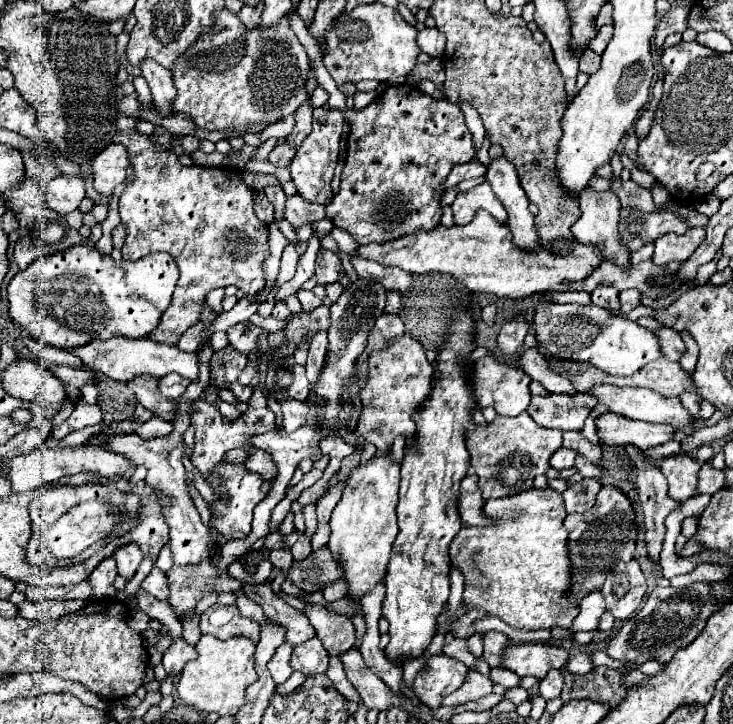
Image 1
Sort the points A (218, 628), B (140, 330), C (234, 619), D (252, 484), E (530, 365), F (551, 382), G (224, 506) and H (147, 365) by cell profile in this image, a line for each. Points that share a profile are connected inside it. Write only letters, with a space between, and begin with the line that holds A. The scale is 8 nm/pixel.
A C
B
D G
E F
H

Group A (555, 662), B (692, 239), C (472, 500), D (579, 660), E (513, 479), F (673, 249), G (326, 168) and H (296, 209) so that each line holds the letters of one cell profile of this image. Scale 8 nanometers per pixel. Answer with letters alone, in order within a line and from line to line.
A
B F
C
D
E
G
H

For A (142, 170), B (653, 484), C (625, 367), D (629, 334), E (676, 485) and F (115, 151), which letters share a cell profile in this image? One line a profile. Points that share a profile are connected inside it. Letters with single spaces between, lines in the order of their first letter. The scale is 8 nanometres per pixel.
A
B
C D
E
F

